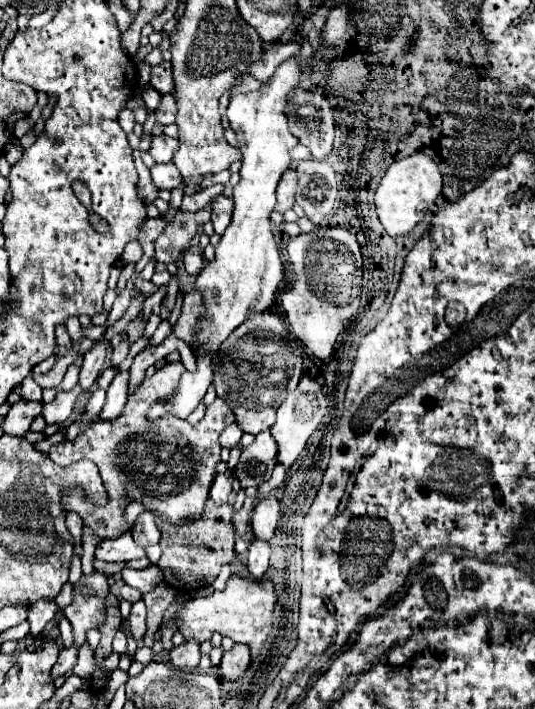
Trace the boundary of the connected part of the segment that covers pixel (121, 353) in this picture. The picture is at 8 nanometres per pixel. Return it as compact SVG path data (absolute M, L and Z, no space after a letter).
M125 337L119 343L115 343L113 353L111 353L111 365L115 365L115 367L121 365L121 361L127 357L127 353L129 353L129 339Z

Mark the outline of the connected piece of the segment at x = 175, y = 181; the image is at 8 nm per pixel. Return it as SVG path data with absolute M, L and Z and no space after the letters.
M155 163L151 167L151 177L159 189L173 189L181 185L181 173L177 171L177 167L173 167L173 163Z

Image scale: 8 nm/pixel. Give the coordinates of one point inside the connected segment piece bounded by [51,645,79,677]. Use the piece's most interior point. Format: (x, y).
(67, 657)

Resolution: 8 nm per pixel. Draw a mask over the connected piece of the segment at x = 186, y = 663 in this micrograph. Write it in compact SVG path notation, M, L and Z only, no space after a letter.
M187 641L179 647L173 647L173 651L169 653L169 663L175 669L181 671L193 671L199 665L199 643L197 641Z

